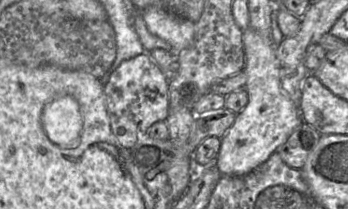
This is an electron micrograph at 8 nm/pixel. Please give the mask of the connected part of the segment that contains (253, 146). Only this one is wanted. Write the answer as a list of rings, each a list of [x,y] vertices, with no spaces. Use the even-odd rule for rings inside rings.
[[[248,27],[243,34],[243,43],[246,57],[244,71],[247,76],[245,88],[249,102],[221,138],[220,150],[214,164],[222,176],[241,176],[255,170],[266,162],[303,122],[299,106],[293,103],[281,88],[279,60],[271,37],[262,36]]]

